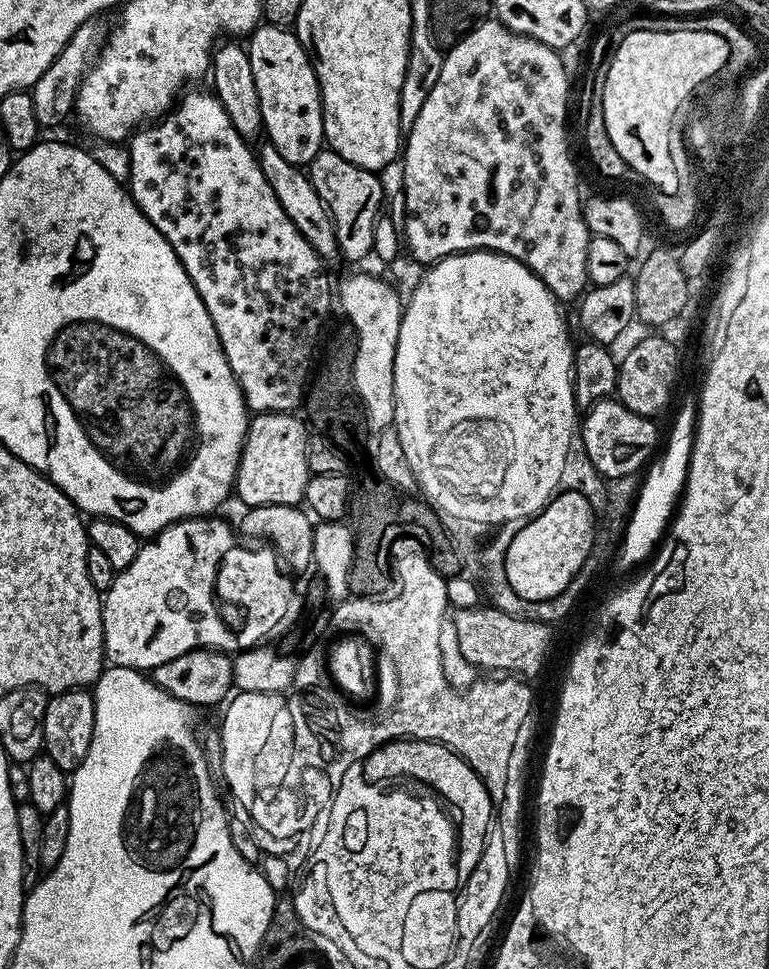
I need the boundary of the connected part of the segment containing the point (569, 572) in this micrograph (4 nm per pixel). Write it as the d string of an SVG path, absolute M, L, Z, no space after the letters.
M557 491L548 505L516 528L506 554L506 578L522 598L542 600L562 594L596 548L598 513L579 492Z

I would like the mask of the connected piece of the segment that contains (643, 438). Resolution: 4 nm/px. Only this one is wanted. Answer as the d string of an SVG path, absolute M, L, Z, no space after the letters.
M605 398L596 401L583 413L582 427L580 428L582 441L585 443L586 454L590 462L597 468L600 475L609 481L616 480L619 476L632 476L636 471L639 473L657 455L658 440L656 444L656 423L655 419L639 416L631 412L627 406L618 398Z

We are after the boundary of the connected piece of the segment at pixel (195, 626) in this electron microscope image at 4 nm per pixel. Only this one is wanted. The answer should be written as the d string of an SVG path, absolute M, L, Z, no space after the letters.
M192 517L171 524L141 545L134 562L117 573L110 590L103 595L101 605L104 654L113 667L148 672L196 647L234 654L257 647L267 639L262 630L246 636L244 624L248 624L248 608L244 608L244 604L236 604L236 600L224 600L224 596L220 596L224 556L236 546L236 540L229 524L218 517Z

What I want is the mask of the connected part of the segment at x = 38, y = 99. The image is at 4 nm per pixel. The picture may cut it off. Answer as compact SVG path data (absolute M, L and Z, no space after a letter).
M93 18L87 20L65 44L65 48L58 54L56 60L48 70L30 89L34 102L34 115L38 118L41 129L56 128L67 116L73 115L76 106L76 92L84 80L84 73L96 63L104 41L108 39L109 25L103 24L103 19Z

